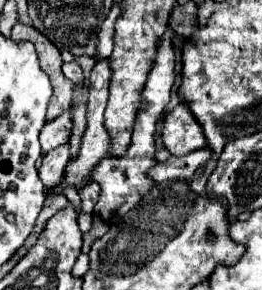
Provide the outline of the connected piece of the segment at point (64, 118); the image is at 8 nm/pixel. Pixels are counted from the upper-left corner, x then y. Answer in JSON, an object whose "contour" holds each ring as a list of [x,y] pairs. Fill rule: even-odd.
{"contour":[[[69,111],[59,115],[59,117],[55,117],[53,121],[47,121],[45,127],[39,133],[39,141],[41,141],[43,153],[67,143],[69,137],[71,137],[71,127],[73,127],[73,121],[71,121],[71,113]]]}

